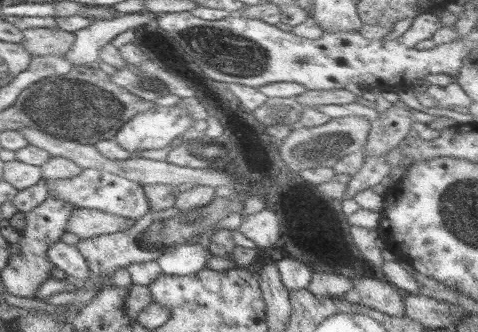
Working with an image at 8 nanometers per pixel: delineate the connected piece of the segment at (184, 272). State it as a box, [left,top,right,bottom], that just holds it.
[154,242,209,276]

